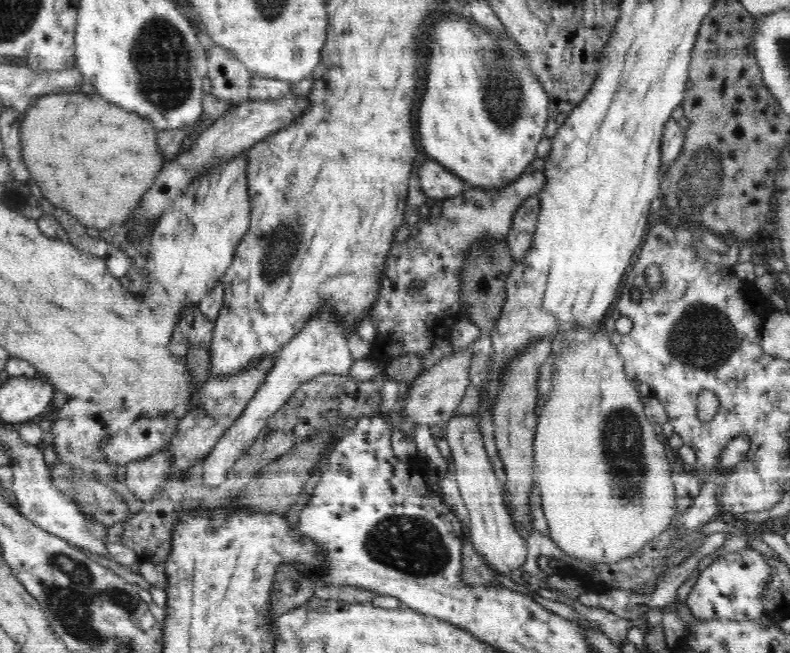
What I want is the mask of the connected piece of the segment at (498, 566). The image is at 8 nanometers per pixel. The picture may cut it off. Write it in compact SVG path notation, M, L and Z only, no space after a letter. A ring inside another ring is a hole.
M452 416L443 429L456 467L454 479L470 514L471 540L475 550L483 556L491 570L510 578L512 570L520 568L525 562L527 543L523 536L514 531L514 522L506 509L501 484L496 480L493 464L482 442L478 421L471 416Z

